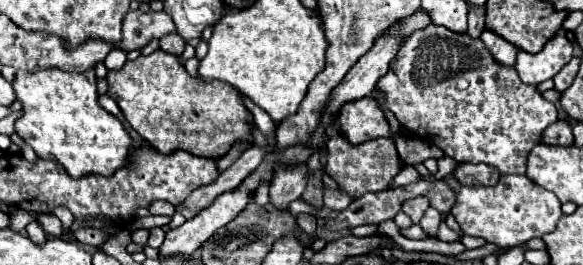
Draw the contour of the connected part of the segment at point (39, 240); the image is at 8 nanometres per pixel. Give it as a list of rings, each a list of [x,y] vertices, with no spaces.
[[[32,221],[32,223],[28,223],[26,225],[26,231],[28,231],[28,239],[32,241],[32,243],[36,243],[36,245],[44,245],[48,239],[46,239],[46,233],[42,231],[42,227],[36,223],[36,221]]]

